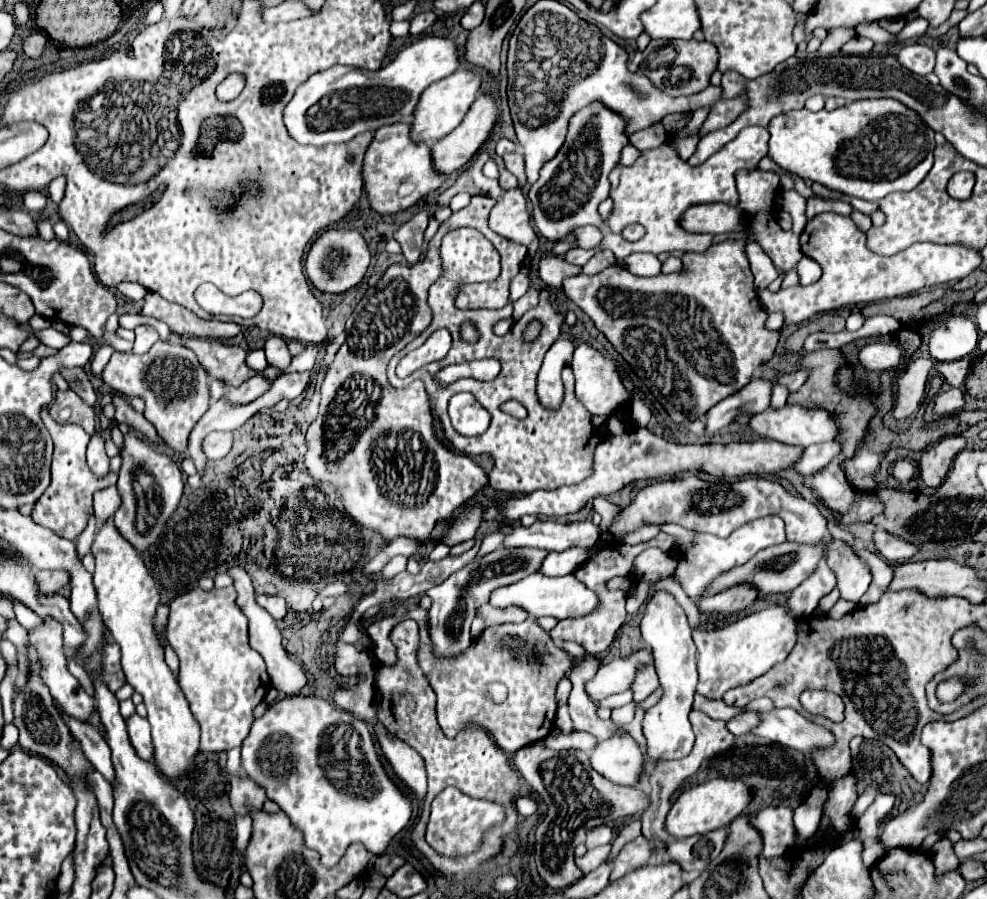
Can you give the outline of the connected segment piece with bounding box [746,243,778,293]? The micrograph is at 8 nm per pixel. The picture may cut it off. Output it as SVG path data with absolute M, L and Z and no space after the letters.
M748 243L746 245L746 255L748 255L750 267L752 267L752 273L754 273L756 293L762 293L778 277L778 273L774 269L772 261L768 261L766 253L756 243Z

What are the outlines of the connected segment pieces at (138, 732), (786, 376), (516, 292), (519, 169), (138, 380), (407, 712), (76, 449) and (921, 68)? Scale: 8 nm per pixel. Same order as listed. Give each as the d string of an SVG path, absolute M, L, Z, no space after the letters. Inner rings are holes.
M134 713L132 717L126 719L126 727L128 727L130 743L136 749L138 757L152 759L152 739L150 739L150 725L148 725L148 721Z
M798 369L793 372L784 373L778 379L779 383L788 387L790 394L798 391L798 389L806 382L808 372L804 369Z
M520 273L520 275L516 275L516 277L512 279L512 285L510 285L510 299L514 301L514 299L522 297L522 295L526 293L526 287L528 287L528 283L530 283L530 279L528 279L528 273Z
M514 153L514 155L504 155L504 167L518 177L520 185L526 183L526 173L524 173L524 159L520 153Z
M158 341L148 353L132 355L132 353L114 353L108 365L102 371L104 383L126 397L142 397L146 401L146 419L156 427L164 443L172 447L176 453L188 451L188 437L200 417L208 411L208 375L200 367L196 353L180 343Z
M412 619L400 621L390 633L390 641L396 647L398 661L392 667L380 665L380 663L376 667L376 687L378 687L378 693L382 695L382 705L378 707L378 721L388 729L388 733L394 733L394 737L408 743L412 749L416 749L420 753L420 757L424 759L424 765L426 765L426 773L428 773L428 795L424 799L422 815L420 815L416 827L410 831L410 841L430 861L430 865L438 873L442 873L446 879L450 877L452 883L462 883L462 881L466 881L466 879L470 879L478 873L480 863L494 859L496 855L502 853L506 835L516 833L516 827L518 827L516 797L518 797L518 791L520 791L520 775L516 773L508 755L492 741L492 737L486 729L468 725L458 733L456 739L444 737L444 733L442 733L442 729L436 721L436 695L430 687L428 675L418 665L418 649L420 649L418 623L412 621ZM446 787L456 787L470 797L496 801L496 803L502 803L506 807L504 825L494 829L486 837L484 849L480 849L476 855L472 855L464 861L440 857L436 851L432 851L428 847L428 843L424 839L428 817L430 817L430 803Z
M48 409L40 411L40 417L50 431L54 439L54 455L52 455L52 481L48 489L42 493L42 497L34 503L32 509L32 521L36 521L42 527L52 529L56 535L76 541L78 535L84 531L88 513L92 509L92 493L98 489L106 489L110 485L116 485L118 475L108 473L108 477L92 477L92 471L86 463L86 447L90 441L90 435L80 429L78 425L60 425L52 417L48 417Z
M912 45L912 73L916 75L928 75L934 71L936 65L936 53L928 45Z

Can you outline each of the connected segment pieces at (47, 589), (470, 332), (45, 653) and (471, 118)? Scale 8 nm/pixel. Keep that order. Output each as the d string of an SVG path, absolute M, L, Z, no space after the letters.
M38 571L36 581L38 581L42 593L52 595L52 593L58 593L64 585L68 585L70 577L66 571Z
M464 321L464 325L460 327L460 339L472 343L472 341L478 341L478 337L480 337L480 333L478 333L476 325L472 321Z
M46 619L40 629L34 629L28 633L28 639L36 647L38 663L42 665L42 679L50 687L50 693L52 693L54 701L60 705L60 709L64 709L64 713L68 713L68 717L80 717L80 721L90 721L90 717L94 713L94 699L82 689L78 679L70 675L70 671L66 667L66 649L64 649L60 633L62 633L60 625L56 621Z
M482 93L468 109L464 121L452 133L448 133L444 139L440 139L432 145L432 157L434 157L436 169L440 169L440 173L446 173L446 175L460 171L466 163L472 161L472 157L484 147L484 143L488 143L492 139L498 123L500 123L500 111L498 111L496 99L490 93Z

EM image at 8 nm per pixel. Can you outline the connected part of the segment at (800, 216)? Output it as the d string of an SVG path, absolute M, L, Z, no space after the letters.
M782 191L778 203L780 203L780 209L790 213L792 215L793 226L792 231L796 234L801 234L804 231L804 227L807 224L806 213L806 197L802 197L798 191Z

